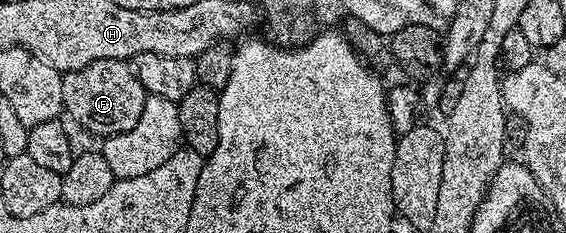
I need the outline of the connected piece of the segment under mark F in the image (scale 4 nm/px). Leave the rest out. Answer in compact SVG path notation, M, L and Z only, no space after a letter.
M99 60L82 66L82 70L63 73L62 102L64 112L72 115L88 132L97 138L113 136L138 126L144 103L149 95L136 76L135 67L127 60Z

